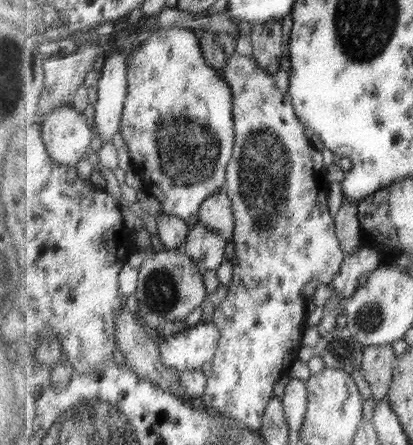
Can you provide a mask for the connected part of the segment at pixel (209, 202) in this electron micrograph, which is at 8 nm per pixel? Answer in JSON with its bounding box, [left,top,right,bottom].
[199,186,236,239]

